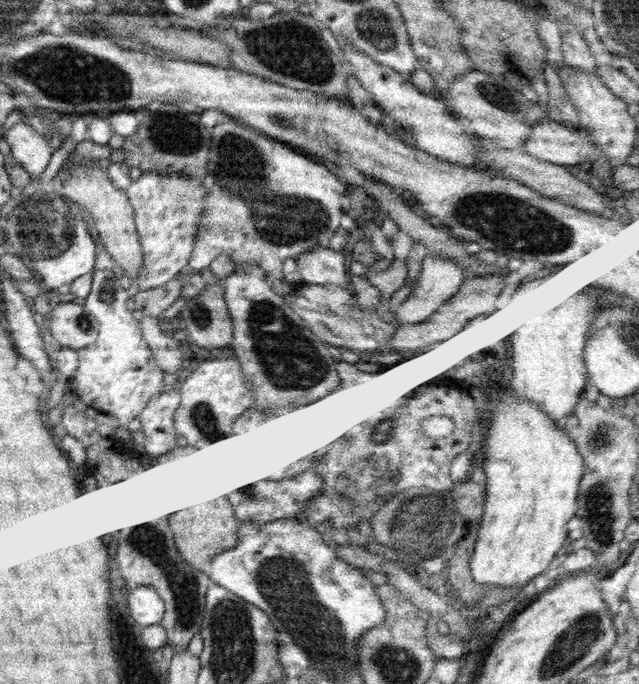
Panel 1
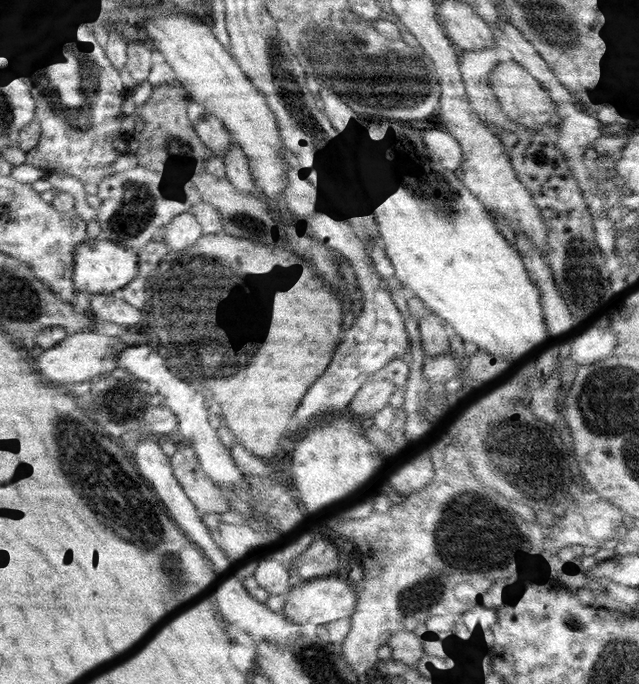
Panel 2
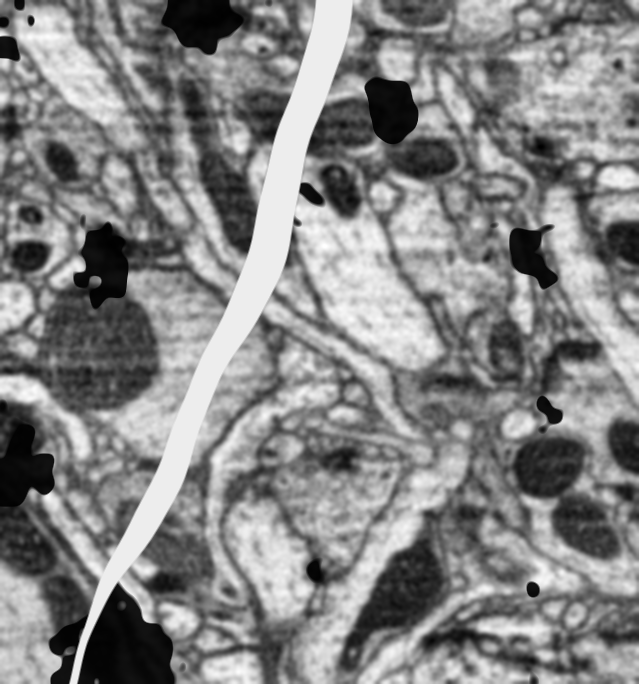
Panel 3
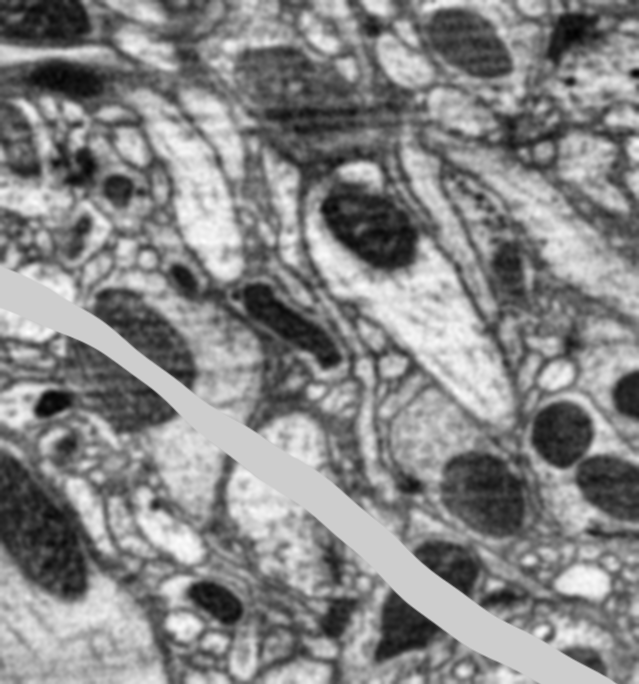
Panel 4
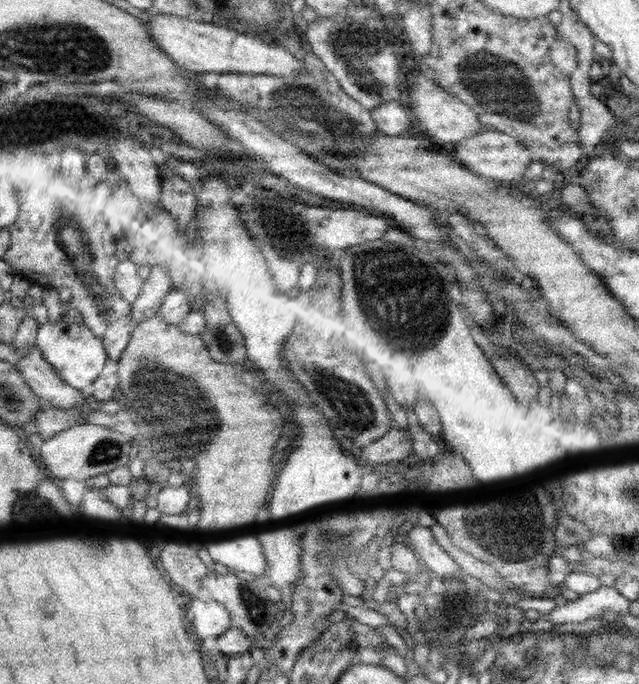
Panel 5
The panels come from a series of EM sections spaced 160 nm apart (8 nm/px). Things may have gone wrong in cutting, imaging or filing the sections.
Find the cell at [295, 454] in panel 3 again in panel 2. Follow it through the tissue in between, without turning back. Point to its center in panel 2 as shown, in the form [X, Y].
[373, 395]

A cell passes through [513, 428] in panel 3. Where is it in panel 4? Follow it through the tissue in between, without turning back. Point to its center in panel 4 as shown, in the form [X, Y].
[555, 376]

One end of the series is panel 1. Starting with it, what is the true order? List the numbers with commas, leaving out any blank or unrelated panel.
1, 5, 4, 2, 3

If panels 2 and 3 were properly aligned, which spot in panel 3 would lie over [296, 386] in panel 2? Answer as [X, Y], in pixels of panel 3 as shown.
[216, 425]

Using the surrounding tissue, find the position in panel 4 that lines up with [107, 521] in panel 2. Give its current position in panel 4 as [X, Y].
[37, 585]

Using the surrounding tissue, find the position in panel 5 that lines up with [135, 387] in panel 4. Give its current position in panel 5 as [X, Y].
[177, 426]

